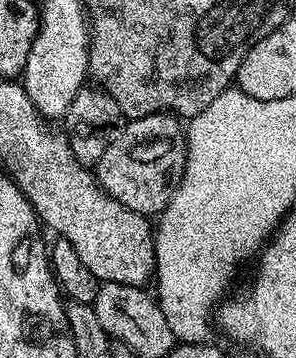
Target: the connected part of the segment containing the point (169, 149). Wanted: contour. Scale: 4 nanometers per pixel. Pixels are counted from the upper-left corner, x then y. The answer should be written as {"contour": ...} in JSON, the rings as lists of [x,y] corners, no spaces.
{"contour":[[[171,112],[133,118],[94,167],[97,183],[118,204],[145,216],[159,215],[184,175],[188,144],[182,122]]]}

